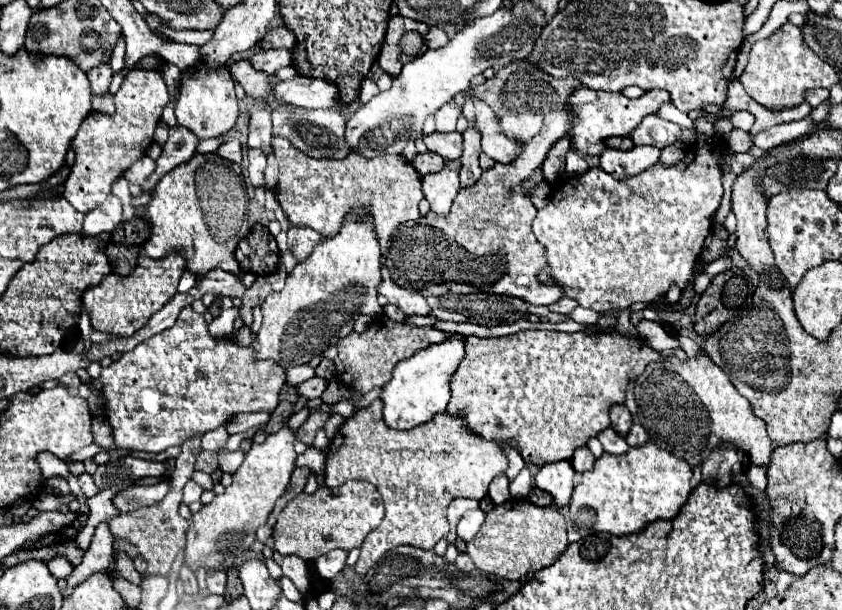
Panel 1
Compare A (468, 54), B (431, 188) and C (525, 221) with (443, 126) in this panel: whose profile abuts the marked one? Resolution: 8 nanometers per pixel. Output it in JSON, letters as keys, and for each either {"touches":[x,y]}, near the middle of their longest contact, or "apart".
{"A":{"touches":[444,105]},"B":"apart","C":"apart"}

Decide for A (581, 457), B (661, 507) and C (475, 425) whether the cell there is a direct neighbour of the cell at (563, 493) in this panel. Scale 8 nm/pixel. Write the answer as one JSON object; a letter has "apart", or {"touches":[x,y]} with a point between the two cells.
{"A":{"touches":[573,468]},"B":{"touches":[573,490]},"C":{"touches":[556,462]}}

